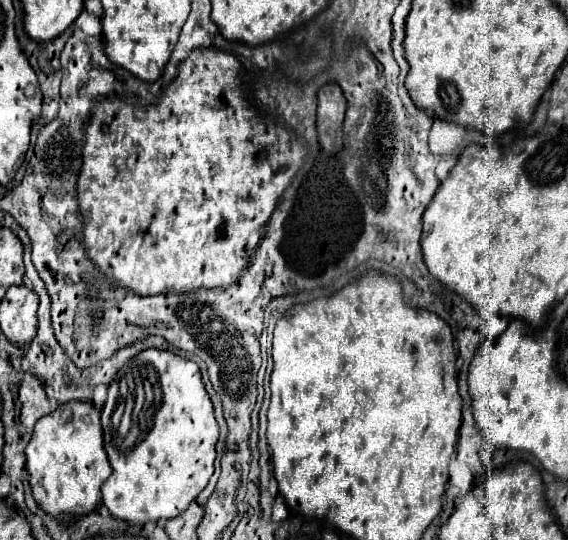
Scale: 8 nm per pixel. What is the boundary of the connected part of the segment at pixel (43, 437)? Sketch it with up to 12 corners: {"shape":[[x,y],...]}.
{"shape":[[68,401],[26,445],[34,501],[72,523],[112,473],[100,411]]}

